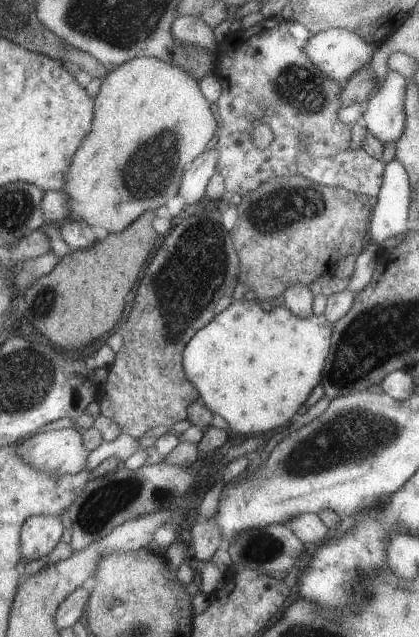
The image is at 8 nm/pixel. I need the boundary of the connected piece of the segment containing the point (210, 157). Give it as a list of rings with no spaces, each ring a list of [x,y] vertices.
[[[213,140],[210,143],[206,150],[186,166],[182,174],[178,194],[188,204],[194,204],[205,196],[208,180],[216,173],[218,154]]]

